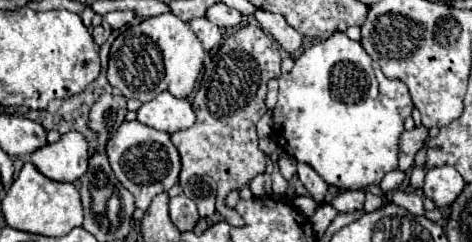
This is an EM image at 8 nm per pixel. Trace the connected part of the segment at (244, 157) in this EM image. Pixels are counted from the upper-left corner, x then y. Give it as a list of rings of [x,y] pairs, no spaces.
[[[244,26],[232,34],[220,50],[210,58],[210,64],[204,66],[202,84],[192,100],[196,112],[196,124],[188,130],[172,134],[172,142],[182,158],[180,182],[186,182],[188,176],[208,174],[218,184],[216,210],[222,218],[234,226],[244,226],[244,220],[236,210],[230,210],[224,200],[226,194],[234,188],[246,186],[254,176],[266,170],[266,154],[258,148],[256,122],[264,116],[266,108],[266,84],[272,78],[280,76],[280,46],[272,42],[262,28]]]

